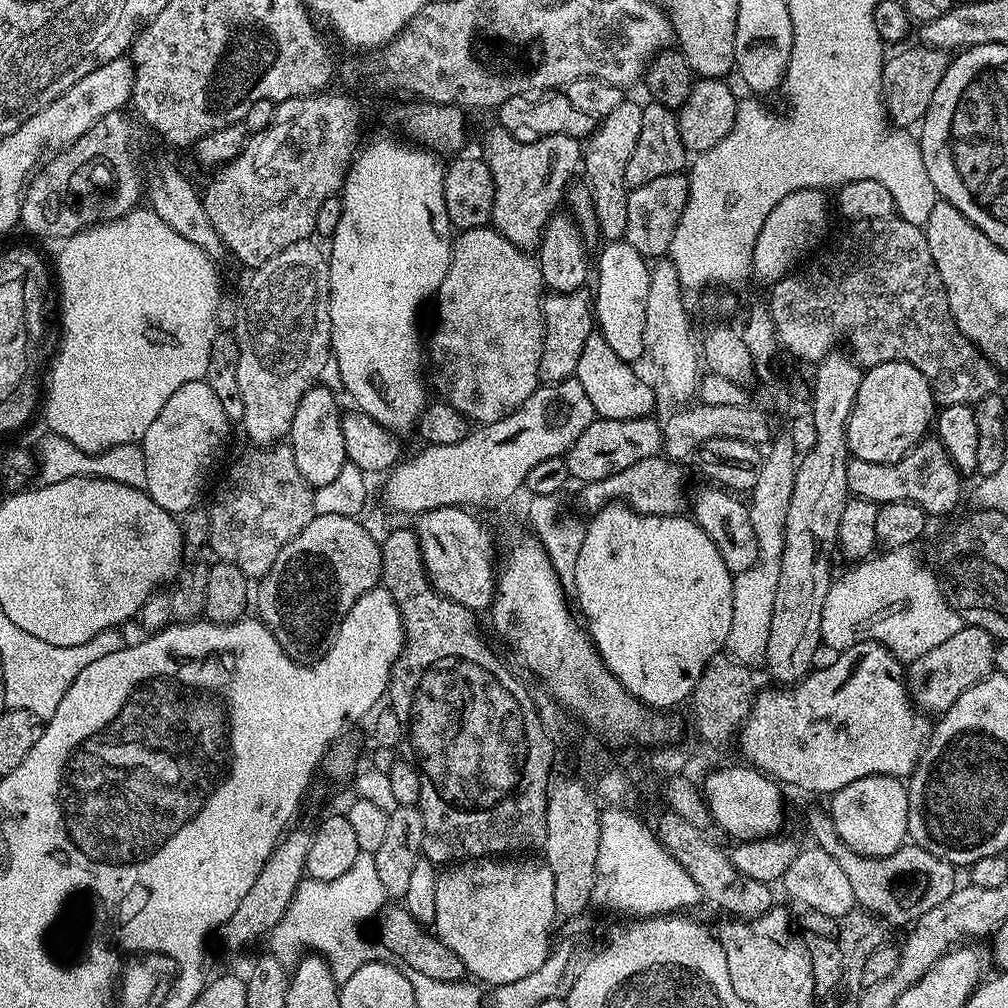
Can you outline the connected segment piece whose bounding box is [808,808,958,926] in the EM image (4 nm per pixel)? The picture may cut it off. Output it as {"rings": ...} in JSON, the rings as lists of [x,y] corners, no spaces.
{"rings":[[[816,808],[809,814],[808,832],[812,835],[811,843],[826,850],[826,854],[830,854],[834,862],[842,866],[846,878],[850,878],[850,886],[854,888],[857,905],[888,926],[915,925],[916,920],[926,914],[926,910],[934,910],[934,906],[946,902],[946,898],[950,898],[952,891],[958,887],[957,869],[953,864],[911,842],[905,843],[904,847],[889,856],[859,856],[838,838],[832,817],[825,809],[823,812]]]}

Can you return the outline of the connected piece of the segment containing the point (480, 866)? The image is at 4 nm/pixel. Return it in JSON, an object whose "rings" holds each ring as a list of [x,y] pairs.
{"rings":[[[473,858],[436,878],[432,915],[436,936],[462,958],[477,981],[485,980],[488,986],[534,974],[550,951],[548,930],[557,917],[554,877],[543,859],[528,859],[532,858]]]}

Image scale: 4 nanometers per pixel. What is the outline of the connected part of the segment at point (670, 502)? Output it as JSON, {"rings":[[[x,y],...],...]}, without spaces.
{"rings":[[[663,455],[639,460],[634,466],[610,478],[584,484],[581,487],[580,504],[588,514],[595,514],[604,505],[621,500],[633,512],[641,512],[644,516],[675,516],[683,513],[686,508],[686,504],[680,501],[680,483],[684,480],[684,472],[680,468],[683,467],[679,463]]]}

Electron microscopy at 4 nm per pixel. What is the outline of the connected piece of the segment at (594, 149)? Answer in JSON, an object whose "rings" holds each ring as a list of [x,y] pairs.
{"rings":[[[626,98],[610,114],[599,117],[595,132],[587,137],[582,148],[582,176],[592,191],[597,233],[605,241],[623,240],[626,234],[626,202],[630,191],[626,182],[626,165],[634,146],[638,146],[638,134],[642,131],[642,107],[632,98]]]}

